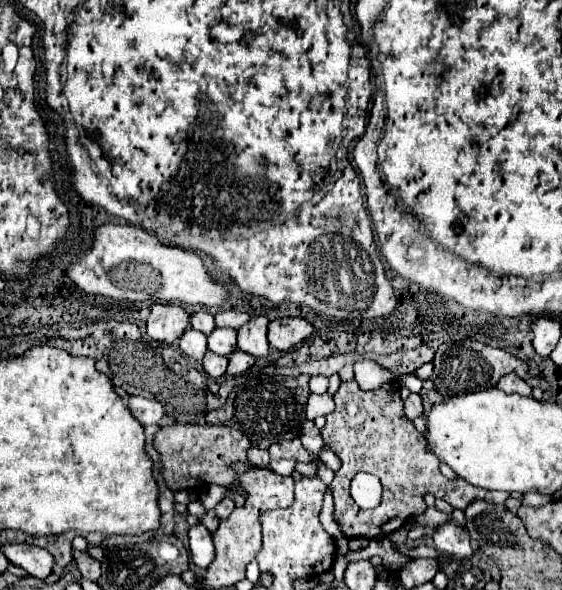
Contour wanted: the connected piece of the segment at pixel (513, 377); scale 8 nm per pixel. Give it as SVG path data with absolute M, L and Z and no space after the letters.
M507 374L507 376L503 376L497 386L499 386L503 392L507 392L507 394L515 392L515 394L521 394L521 396L531 396L531 386L529 386L527 382L523 382L517 374Z

